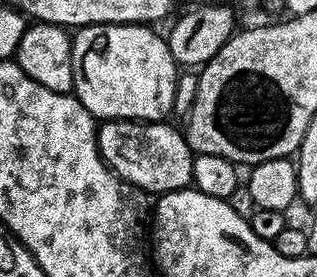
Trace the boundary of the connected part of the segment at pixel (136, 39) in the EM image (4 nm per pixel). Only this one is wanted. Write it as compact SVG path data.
M95 23L91 27L80 27L74 32L71 40L71 64L73 65L73 94L76 99L89 109L89 113L95 116L96 120L134 120L145 123L166 120L167 114L172 114L175 105L175 80L177 78L177 64L171 55L171 50L166 38L158 35L155 29L147 25L124 25L121 23Z

